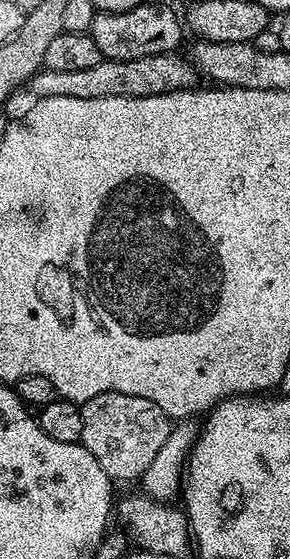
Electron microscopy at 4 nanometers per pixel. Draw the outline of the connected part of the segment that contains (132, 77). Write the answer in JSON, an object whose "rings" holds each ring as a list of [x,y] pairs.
{"rings":[[[174,51],[171,53],[160,53],[159,55],[151,55],[150,57],[144,57],[143,59],[127,59],[126,61],[110,61],[103,59],[99,63],[95,63],[95,67],[86,67],[84,71],[55,71],[54,69],[42,68],[40,73],[34,75],[29,80],[27,89],[34,94],[34,98],[40,99],[43,97],[58,97],[59,95],[67,95],[67,99],[111,99],[112,97],[146,97],[147,95],[163,95],[164,93],[174,93],[180,89],[192,89],[198,84],[199,74],[196,65],[193,64],[192,60],[188,56],[180,57],[180,52]]]}

